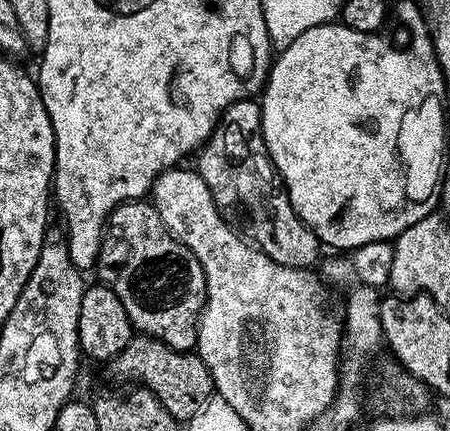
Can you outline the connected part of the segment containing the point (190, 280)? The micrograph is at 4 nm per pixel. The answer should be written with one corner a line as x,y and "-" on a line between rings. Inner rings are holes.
150,200
124,201
112,211
103,231
98,273
98,280
121,299
132,330
145,337
155,337
174,349
196,348
199,316
207,302
205,271
201,271
197,255
161,223

